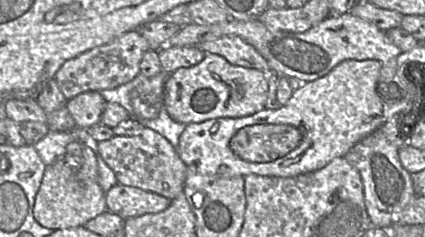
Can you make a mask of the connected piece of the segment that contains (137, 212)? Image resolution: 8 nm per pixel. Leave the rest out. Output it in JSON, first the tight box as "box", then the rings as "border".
{"box":[105,183,171,219],"border":[[[119,183],[105,193],[105,200],[107,211],[123,219],[159,213],[171,203],[170,199],[158,194]]]}

